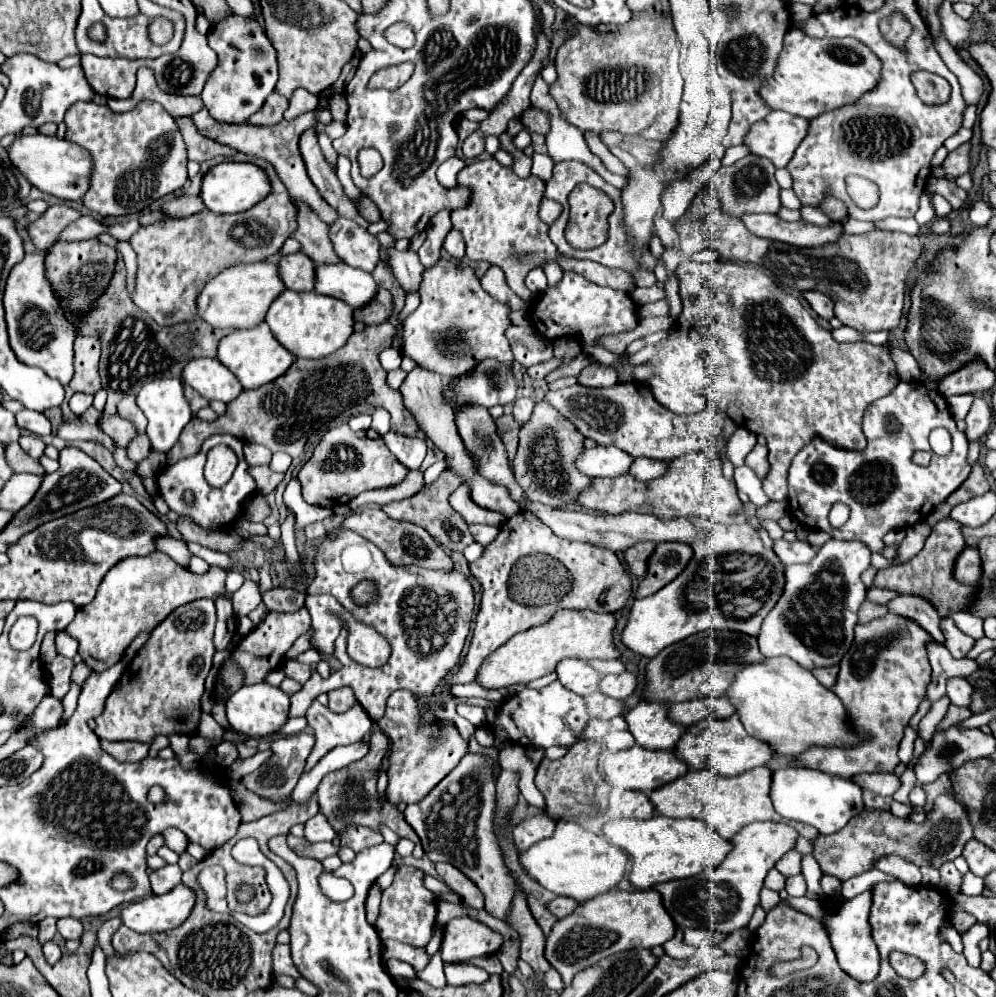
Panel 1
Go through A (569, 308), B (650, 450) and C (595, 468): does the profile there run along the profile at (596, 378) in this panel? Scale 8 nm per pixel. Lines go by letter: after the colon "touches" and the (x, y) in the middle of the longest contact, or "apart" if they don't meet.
A: touches (603, 364)
B: touches (596, 387)
C: apart

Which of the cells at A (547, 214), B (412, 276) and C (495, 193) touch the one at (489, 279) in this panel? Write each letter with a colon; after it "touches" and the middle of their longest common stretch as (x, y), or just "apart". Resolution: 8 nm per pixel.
A: apart
B: apart
C: touches (508, 285)

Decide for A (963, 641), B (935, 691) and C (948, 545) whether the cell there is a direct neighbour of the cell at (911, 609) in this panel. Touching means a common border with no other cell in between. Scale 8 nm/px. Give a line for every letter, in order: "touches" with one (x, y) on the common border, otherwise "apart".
A: touches (941, 630)
B: touches (938, 641)
C: touches (925, 599)

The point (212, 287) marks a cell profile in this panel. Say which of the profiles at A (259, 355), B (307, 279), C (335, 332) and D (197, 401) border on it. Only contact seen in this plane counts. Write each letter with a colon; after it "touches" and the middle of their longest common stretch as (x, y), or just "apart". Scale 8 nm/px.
A: touches (248, 327)
B: touches (280, 277)
C: touches (271, 304)
D: apart

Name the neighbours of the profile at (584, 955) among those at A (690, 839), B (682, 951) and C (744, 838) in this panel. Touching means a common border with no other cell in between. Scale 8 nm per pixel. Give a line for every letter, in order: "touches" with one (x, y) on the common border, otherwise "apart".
A: touches (645, 889)
B: touches (671, 938)
C: touches (664, 907)

